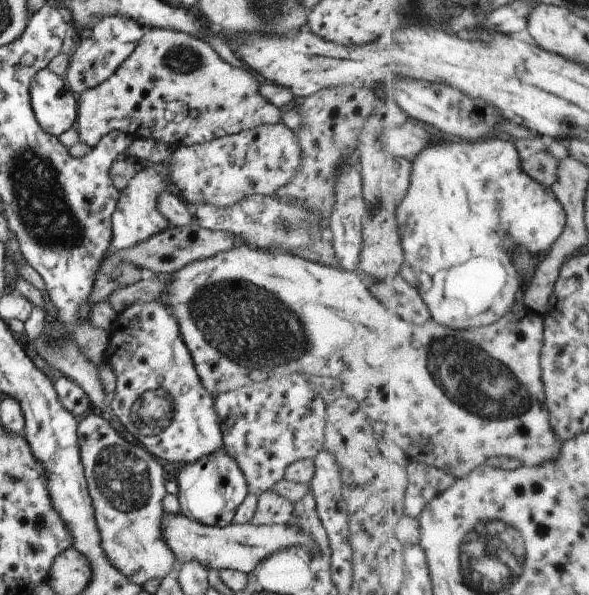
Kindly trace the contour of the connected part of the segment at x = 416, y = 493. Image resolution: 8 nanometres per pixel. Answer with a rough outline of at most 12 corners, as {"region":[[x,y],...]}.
{"region":[[427,463],[409,470],[406,513],[419,519],[456,480]]}

